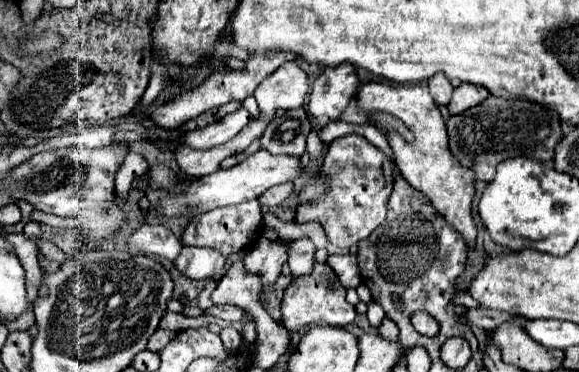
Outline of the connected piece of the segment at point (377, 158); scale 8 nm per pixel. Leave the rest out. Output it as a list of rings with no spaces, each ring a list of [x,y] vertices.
[[[343,135],[329,145],[323,163],[323,177],[329,181],[331,193],[323,197],[323,201],[301,205],[297,211],[297,221],[319,221],[335,247],[353,247],[361,239],[369,237],[385,219],[387,197],[393,185],[393,163],[365,137]]]

